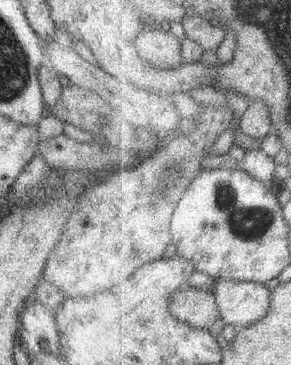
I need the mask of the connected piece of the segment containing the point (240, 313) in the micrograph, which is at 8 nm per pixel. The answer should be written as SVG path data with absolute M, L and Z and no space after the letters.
M222 278L214 292L226 324L254 326L270 314L273 292L265 283Z

